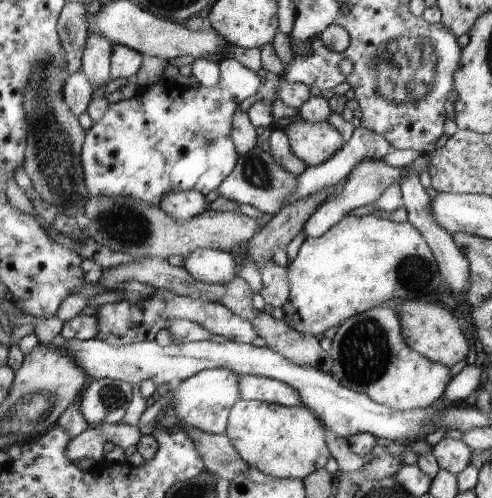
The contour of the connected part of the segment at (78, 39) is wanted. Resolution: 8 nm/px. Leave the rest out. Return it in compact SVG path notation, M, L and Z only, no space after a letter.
M66 2L56 22L56 31L67 60L65 69L68 76L81 70L81 58L89 35L87 14L87 8L81 2Z

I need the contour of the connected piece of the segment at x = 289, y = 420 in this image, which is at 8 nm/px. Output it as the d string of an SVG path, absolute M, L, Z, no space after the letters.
M239 398L230 409L224 433L249 467L279 479L304 481L314 471L324 469L330 458L326 430L314 412L304 405L280 405Z

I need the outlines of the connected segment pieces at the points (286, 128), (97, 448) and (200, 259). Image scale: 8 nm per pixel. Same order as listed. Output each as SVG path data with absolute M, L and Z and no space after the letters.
M288 119L276 124L286 133L292 152L308 167L319 167L333 158L346 143L341 131L330 123Z
M90 426L76 438L70 439L65 453L74 463L77 463L83 458L92 458L96 462L95 465L99 465L103 460L105 443L107 441L104 440L101 433Z
M197 248L183 257L182 268L196 280L225 283L238 275L238 264L231 253Z

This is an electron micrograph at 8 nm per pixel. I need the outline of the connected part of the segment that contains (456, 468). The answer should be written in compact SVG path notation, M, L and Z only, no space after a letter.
M443 438L434 445L433 455L441 469L458 474L473 462L473 451L465 441Z

